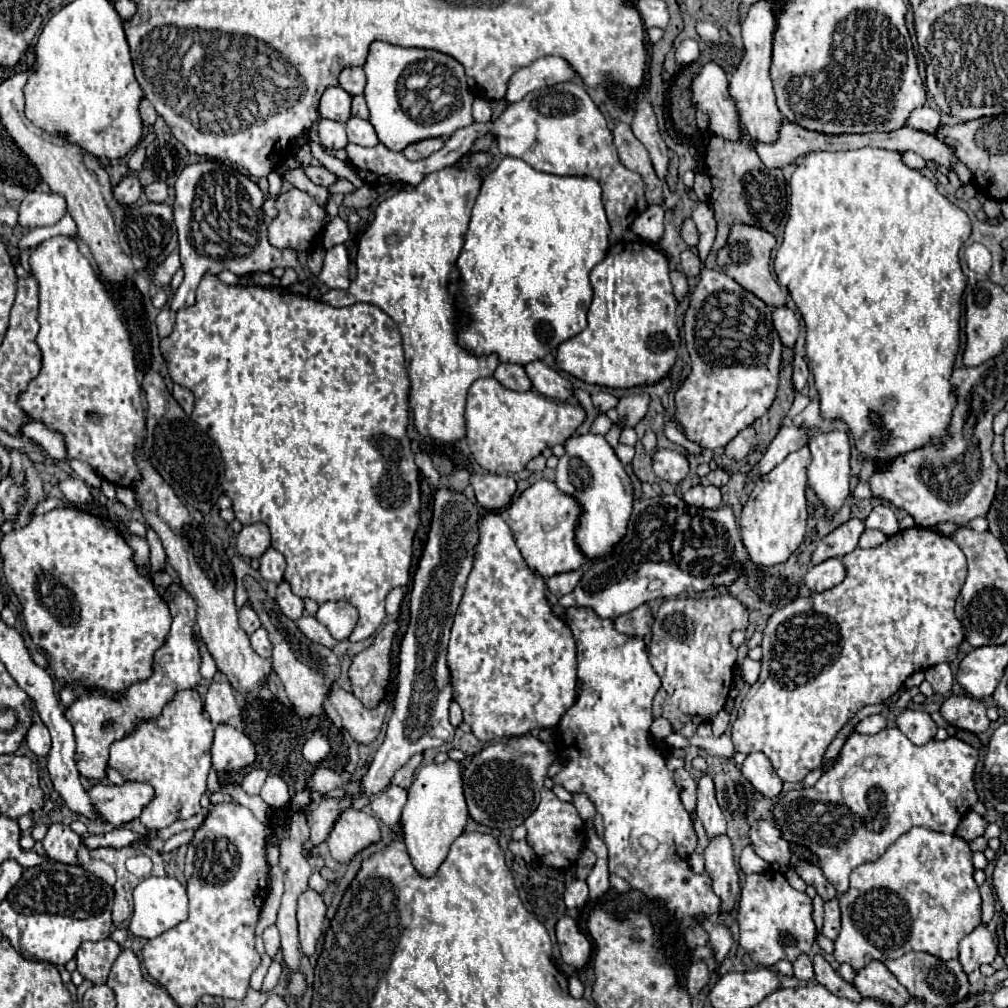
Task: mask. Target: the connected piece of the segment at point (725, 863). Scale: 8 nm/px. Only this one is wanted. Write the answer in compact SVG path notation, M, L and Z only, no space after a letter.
M713 835L705 847L705 867L713 879L713 891L721 897L721 909L731 911L739 899L739 875L727 835Z

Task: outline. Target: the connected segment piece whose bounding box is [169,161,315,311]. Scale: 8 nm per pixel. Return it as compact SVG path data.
M223 161L193 163L181 171L175 183L173 211L185 279L173 293L169 305L173 311L191 307L195 303L195 291L201 277L219 275L221 271L231 271L241 277L259 271L271 271L275 267L293 267L300 281L308 283L309 288L315 286L299 264L295 251L271 247L261 205L261 189L247 175L239 173Z

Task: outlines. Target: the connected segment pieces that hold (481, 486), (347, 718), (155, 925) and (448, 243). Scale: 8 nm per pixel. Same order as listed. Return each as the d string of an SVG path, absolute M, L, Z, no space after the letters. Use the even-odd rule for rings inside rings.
M471 473L469 483L477 503L487 511L501 511L501 507L507 507L517 493L517 483L509 475Z
M333 685L329 689L329 703L337 709L337 713L343 719L343 727L351 733L351 737L359 743L371 743L377 739L381 725L383 725L383 717L389 705L395 699L395 693L387 695L384 701L375 709L367 709L351 691L345 691L337 685Z
M147 877L133 889L133 917L129 923L129 931L135 937L153 939L165 933L167 929L179 925L187 919L187 891L175 877Z
M475 151L463 155L455 165L449 165L441 171L425 175L425 179L409 191L399 191L393 197L379 203L375 209L375 219L359 237L357 245L357 279L349 289L327 291L321 301L333 307L347 307L357 301L367 301L381 307L399 327L403 335L403 349L407 359L407 369L411 377L411 397L409 405L415 417L415 429L435 441L459 441L465 437L465 399L473 381L481 377L491 377L499 365L497 355L475 357L457 345L455 323L459 313L455 309L453 297L447 289L447 283L457 277L455 261L461 253L465 231L469 225L469 215L481 187L481 169L491 163L493 155L487 151Z

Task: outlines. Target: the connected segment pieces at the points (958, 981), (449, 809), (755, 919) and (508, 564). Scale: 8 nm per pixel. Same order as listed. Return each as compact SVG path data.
M909 951L901 959L887 959L885 965L911 995L923 997L927 1001L927 1005L951 1005L951 1003L963 1001L969 995L967 975L963 973L961 965L955 959L941 961L929 953Z
M447 759L439 765L425 765L419 769L419 775L415 777L407 805L401 815L405 845L411 855L413 867L423 873L425 877L431 877L439 865L445 861L451 843L463 833L467 823L467 805L463 795L463 777L461 777L461 761Z
M767 869L765 873L753 873L747 875L745 885L741 889L739 909L737 909L737 921L739 921L739 945L749 953L753 963L757 965L775 965L781 959L797 959L801 953L809 953L815 943L815 923L811 919L811 899L807 893L795 891L783 873L775 869Z
M485 513L479 521L479 531L481 539L475 549L475 565L451 629L447 665L453 699L461 705L465 723L481 741L497 743L559 723L577 699L577 647L569 627L549 607L545 581L525 563L501 515Z

